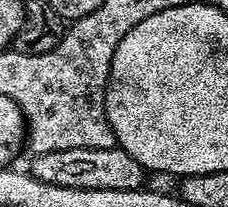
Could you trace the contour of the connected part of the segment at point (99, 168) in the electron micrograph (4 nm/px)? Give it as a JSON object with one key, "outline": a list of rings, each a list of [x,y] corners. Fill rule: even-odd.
{"outline":[[[68,149],[51,153],[38,153],[32,158],[32,176],[55,187],[71,187],[87,191],[140,190],[147,181],[147,170],[125,149]]]}

